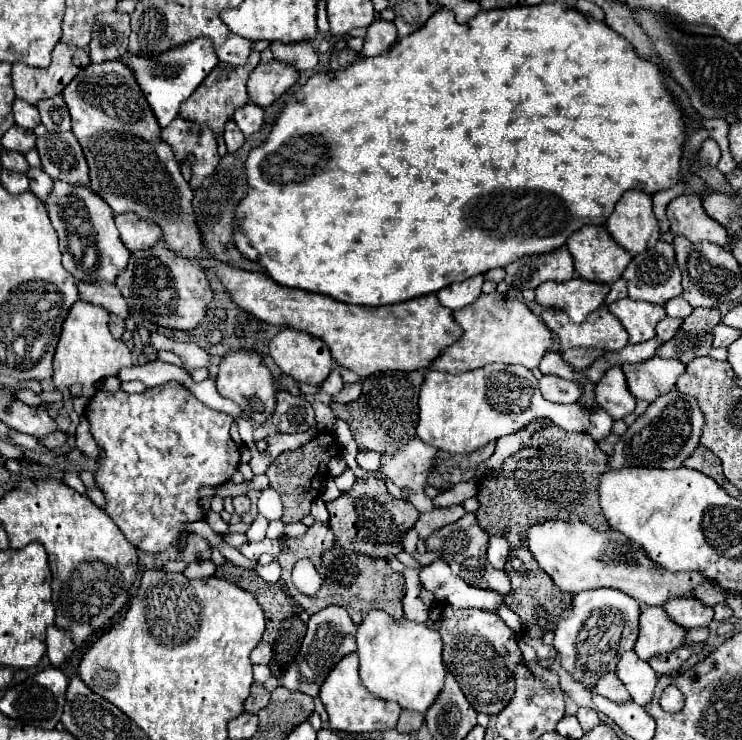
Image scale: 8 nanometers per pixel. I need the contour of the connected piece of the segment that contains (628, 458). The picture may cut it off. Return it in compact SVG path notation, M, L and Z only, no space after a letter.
M670 391L668 395L662 395L654 403L648 405L648 409L628 427L628 431L616 441L614 453L608 459L610 469L620 467L658 467L658 469L676 469L682 467L684 459L692 455L692 451L698 447L700 435L704 427L704 415L700 413L700 407L696 399L690 395L680 395L676 391Z

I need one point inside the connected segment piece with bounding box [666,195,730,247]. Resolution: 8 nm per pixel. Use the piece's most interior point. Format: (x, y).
(687, 217)

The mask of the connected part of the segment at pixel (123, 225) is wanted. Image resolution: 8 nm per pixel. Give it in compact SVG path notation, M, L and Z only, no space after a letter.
M132 211L116 215L114 221L120 231L122 243L130 251L154 247L162 239L162 231L160 231L160 227L156 227L156 223L152 223L150 219L142 219Z

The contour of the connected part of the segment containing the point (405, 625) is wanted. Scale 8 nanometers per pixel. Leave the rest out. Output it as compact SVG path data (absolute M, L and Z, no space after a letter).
M368 611L358 623L356 631L358 657L360 657L360 679L372 695L394 701L402 709L424 713L428 703L436 699L444 685L444 663L442 663L442 639L426 623L414 623L408 619L392 619L386 611Z

